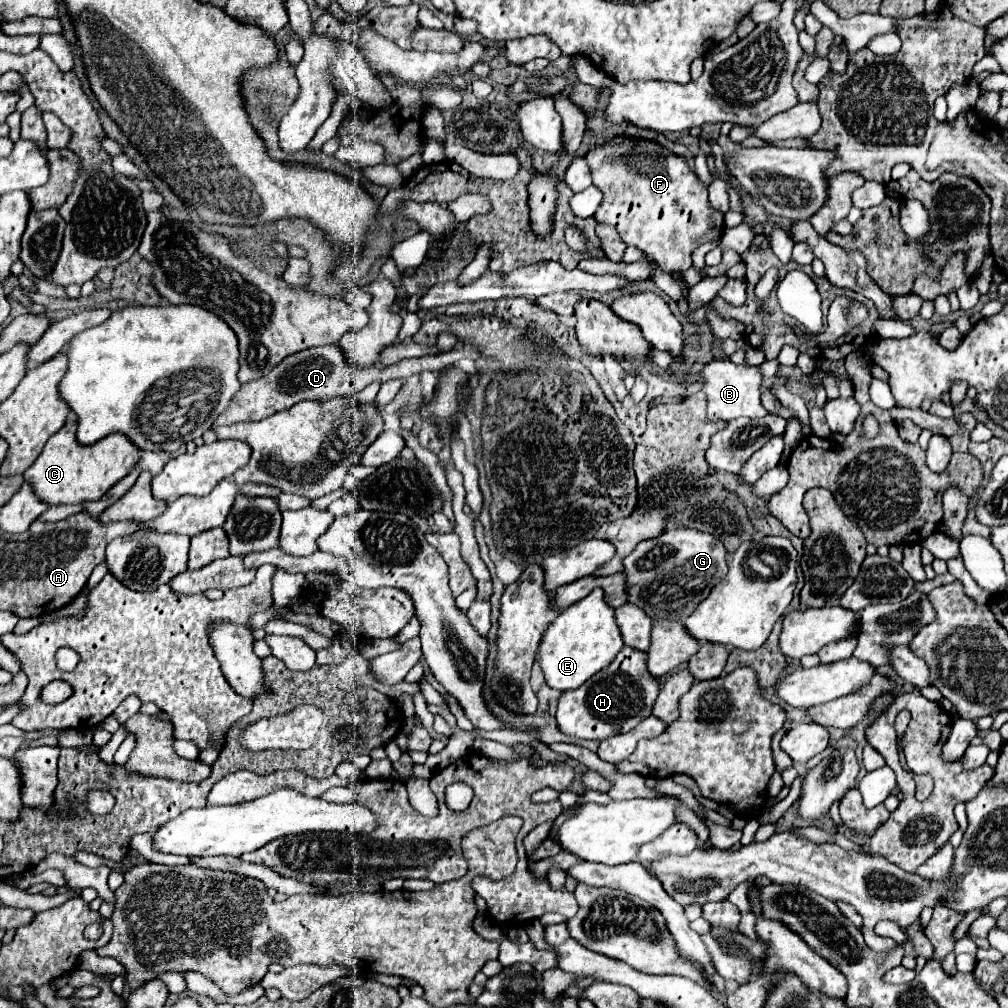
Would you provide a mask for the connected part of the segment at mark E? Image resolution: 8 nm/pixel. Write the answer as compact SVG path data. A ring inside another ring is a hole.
M594 588L592 594L568 606L544 632L536 662L544 672L546 684L556 690L574 690L598 670L606 668L622 650L622 634L616 624L616 612L604 600L604 590Z

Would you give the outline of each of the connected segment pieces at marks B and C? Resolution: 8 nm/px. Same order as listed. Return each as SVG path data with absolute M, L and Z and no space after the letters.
M724 358L724 360L712 360L704 364L704 368L696 376L698 380L702 380L702 390L708 396L708 418L728 422L740 416L762 418L768 414L760 402L762 376L756 368L742 368Z
M78 420L64 424L54 436L48 438L42 454L24 472L24 478L34 486L34 492L52 504L78 504L84 500L98 500L112 484L122 480L138 464L142 450L136 448L122 432L104 436L100 442L82 446L76 440Z

